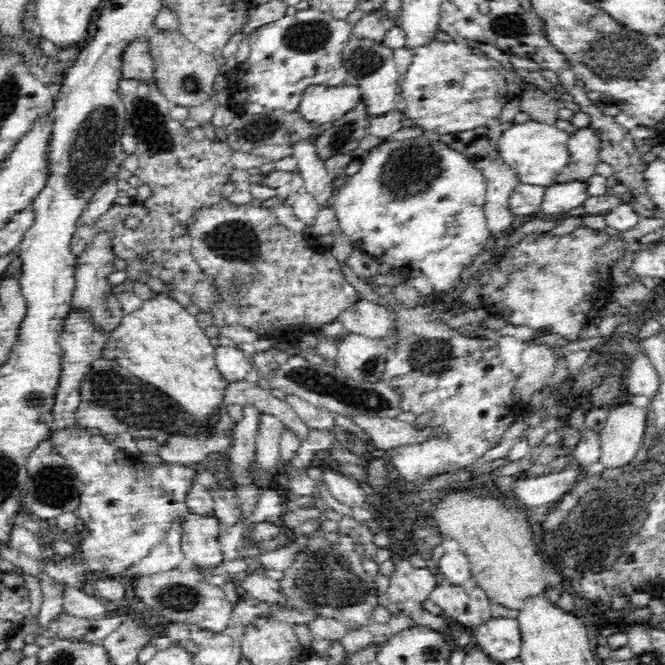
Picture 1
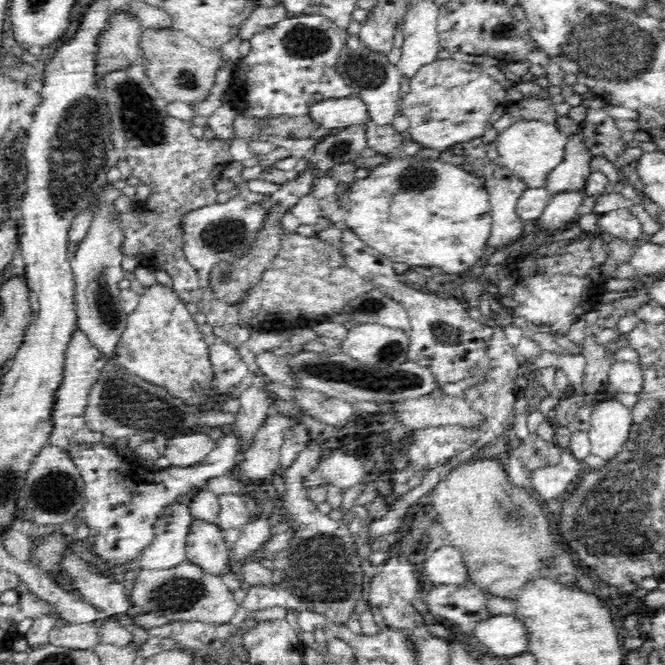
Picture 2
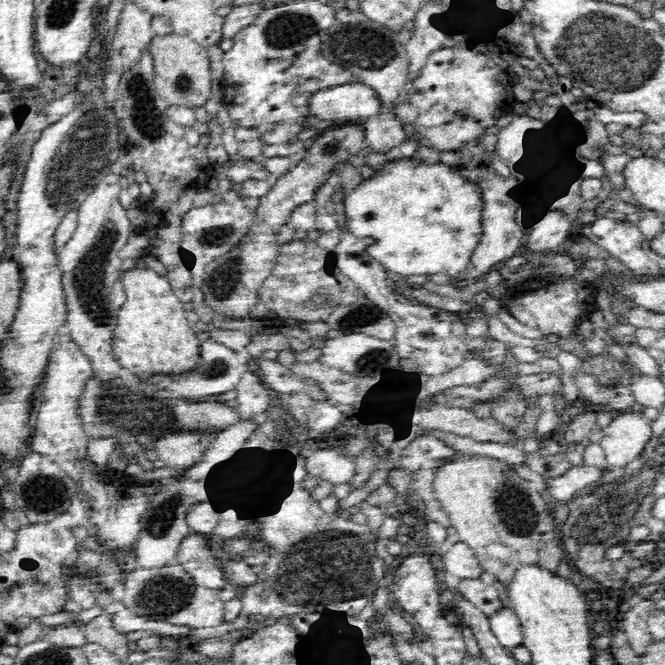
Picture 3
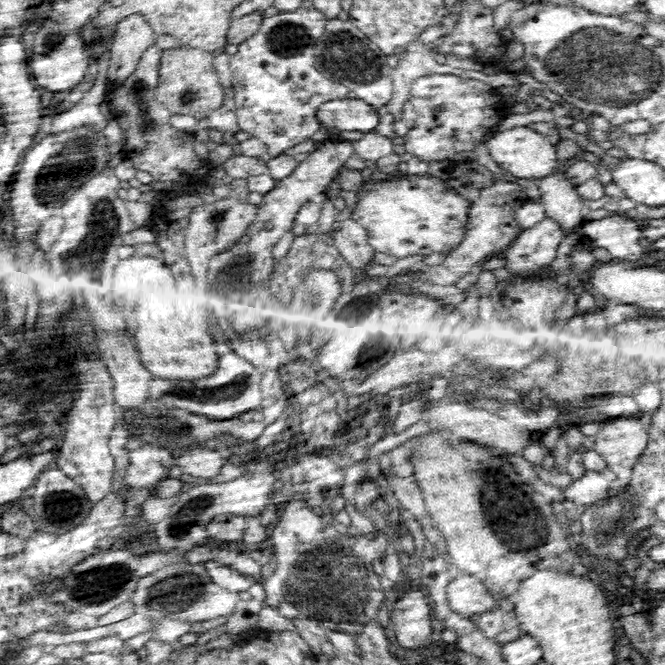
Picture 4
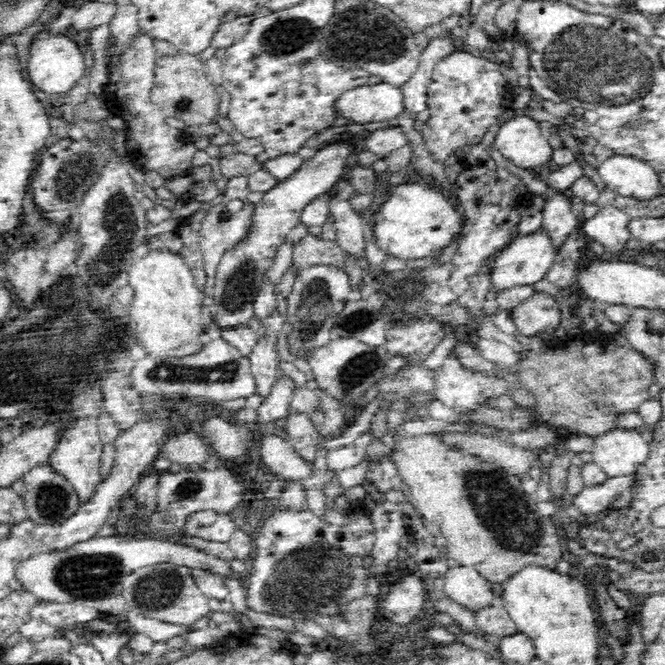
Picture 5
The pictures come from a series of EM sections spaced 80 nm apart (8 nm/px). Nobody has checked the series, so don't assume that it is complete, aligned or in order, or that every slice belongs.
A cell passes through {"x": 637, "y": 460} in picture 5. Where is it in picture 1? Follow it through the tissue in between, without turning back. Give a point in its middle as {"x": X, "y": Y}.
{"x": 622, "y": 436}

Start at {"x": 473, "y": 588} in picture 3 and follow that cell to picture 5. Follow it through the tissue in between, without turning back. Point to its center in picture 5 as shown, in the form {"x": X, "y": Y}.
{"x": 496, "y": 620}

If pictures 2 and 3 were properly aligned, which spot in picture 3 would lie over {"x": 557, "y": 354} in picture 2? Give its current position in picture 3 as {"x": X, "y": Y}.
{"x": 565, "y": 363}

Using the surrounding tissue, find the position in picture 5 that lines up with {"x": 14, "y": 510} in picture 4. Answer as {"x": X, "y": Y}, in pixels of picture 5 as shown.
{"x": 5, "y": 497}

